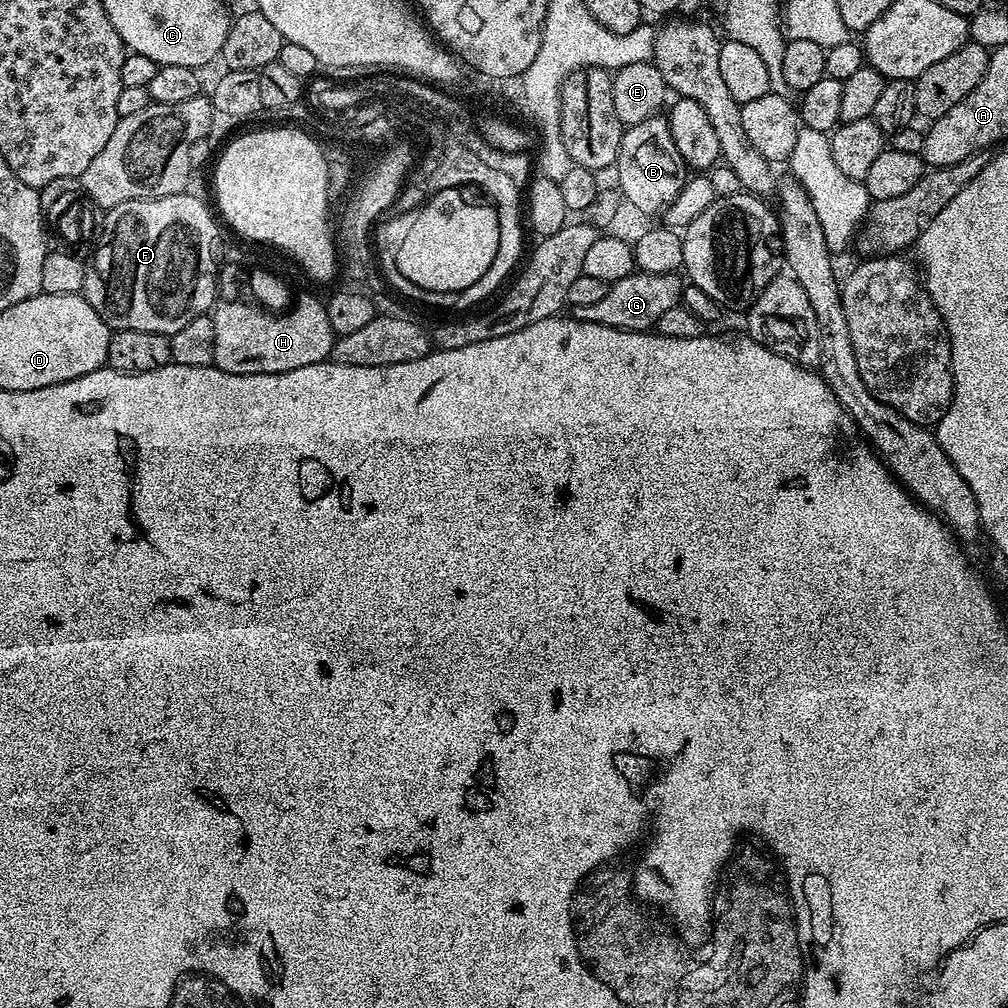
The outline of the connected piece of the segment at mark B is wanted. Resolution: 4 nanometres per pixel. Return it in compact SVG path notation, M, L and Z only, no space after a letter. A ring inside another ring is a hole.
M657 114L646 118L646 122L625 127L615 172L623 199L640 213L652 216L672 207L674 198L684 189L686 165L682 154L678 154L678 146L674 146L674 134L670 134L670 126L663 115Z

